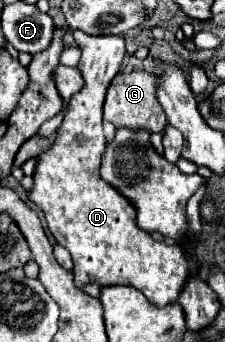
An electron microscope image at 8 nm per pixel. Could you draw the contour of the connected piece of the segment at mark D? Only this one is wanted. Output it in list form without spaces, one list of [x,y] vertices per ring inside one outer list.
[[[77,30],[73,36],[83,52],[77,68],[85,78],[85,86],[67,102],[63,122],[49,152],[37,156],[33,188],[27,192],[29,200],[43,210],[57,244],[71,252],[77,288],[91,282],[101,286],[125,284],[141,290],[155,306],[171,304],[179,298],[185,280],[195,270],[195,262],[175,242],[159,242],[143,232],[135,224],[135,208],[129,200],[99,176],[101,154],[105,150],[101,128],[103,102],[107,86],[121,68],[125,42],[121,36],[87,36]]]

